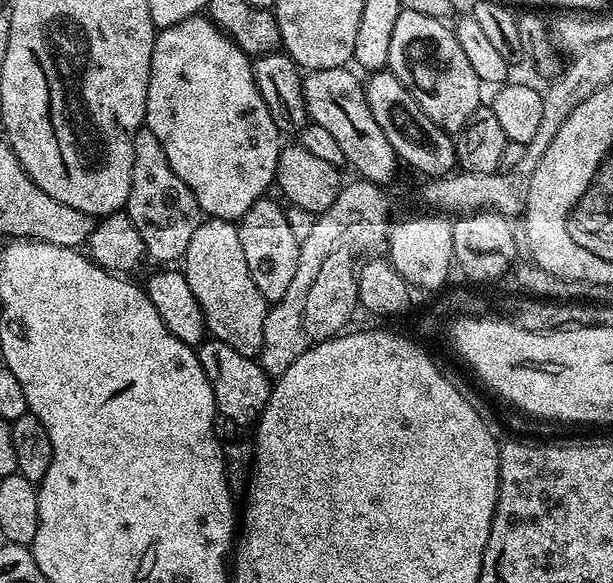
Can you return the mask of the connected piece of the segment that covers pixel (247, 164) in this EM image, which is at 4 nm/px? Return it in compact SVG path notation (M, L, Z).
M197 14L186 18L182 22L178 22L174 26L161 28L157 31L154 50L150 58L150 82L148 83L148 93L146 94L144 124L152 131L154 138L158 138L158 142L162 142L162 150L166 150L166 158L170 158L170 170L174 170L174 174L178 174L178 178L182 178L182 182L186 182L186 186L190 186L201 213L205 217L214 220L239 221L240 217L246 214L246 210L250 210L250 206L254 206L254 202L267 193L264 191L268 187L270 189L273 187L282 147L282 141L280 141L282 133L276 127L274 118L270 118L270 110L266 110L266 102L262 102L262 94L254 82L252 60L248 53L242 51L225 32L220 31L208 19L207 15Z

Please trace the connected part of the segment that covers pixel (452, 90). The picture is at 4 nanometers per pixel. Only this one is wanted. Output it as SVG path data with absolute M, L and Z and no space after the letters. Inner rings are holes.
M405 8L398 14L394 35L390 38L390 58L387 71L394 73L398 82L410 90L414 102L422 106L422 114L430 118L444 132L455 134L466 126L470 114L482 106L482 85L474 66L458 46L458 38L443 19L418 14Z

